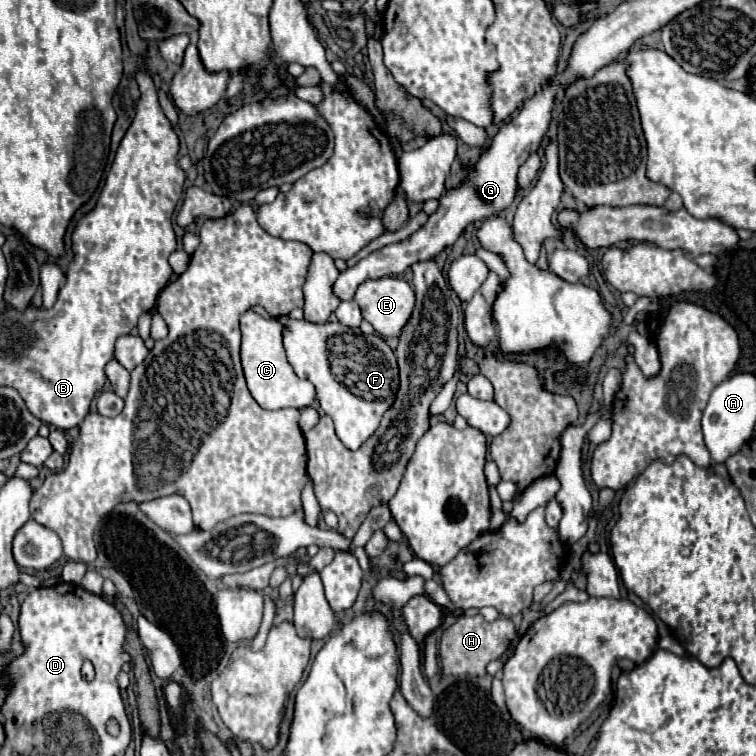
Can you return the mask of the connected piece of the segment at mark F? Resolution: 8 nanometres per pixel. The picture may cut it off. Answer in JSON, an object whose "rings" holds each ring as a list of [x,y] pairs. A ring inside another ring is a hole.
{"rings":[[[290,316],[276,318],[284,326],[284,348],[288,362],[300,378],[316,386],[316,398],[334,420],[336,436],[350,450],[360,448],[378,428],[382,414],[392,406],[398,388],[398,366],[394,350],[378,334],[362,334],[360,328],[342,326],[338,320],[308,324]]]}

